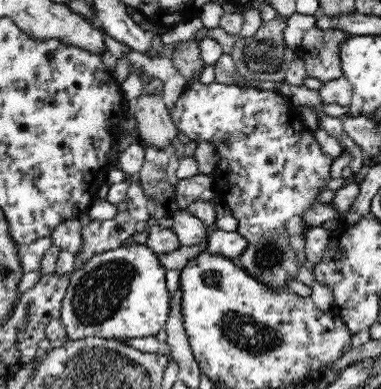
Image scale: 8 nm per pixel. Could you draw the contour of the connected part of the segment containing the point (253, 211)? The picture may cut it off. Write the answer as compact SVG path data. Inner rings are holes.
M194 81L185 88L169 112L176 128L187 138L197 143L206 140L216 147L220 158L214 176L218 198L230 208L238 233L248 239L246 251L235 259L236 265L268 288L286 290L286 280L296 280L299 268L308 265L304 236L309 227L303 222L302 215L317 204L315 198L326 190L325 186L332 179L330 171L334 161L322 151L317 139L304 125L300 107L284 100L275 90Z

